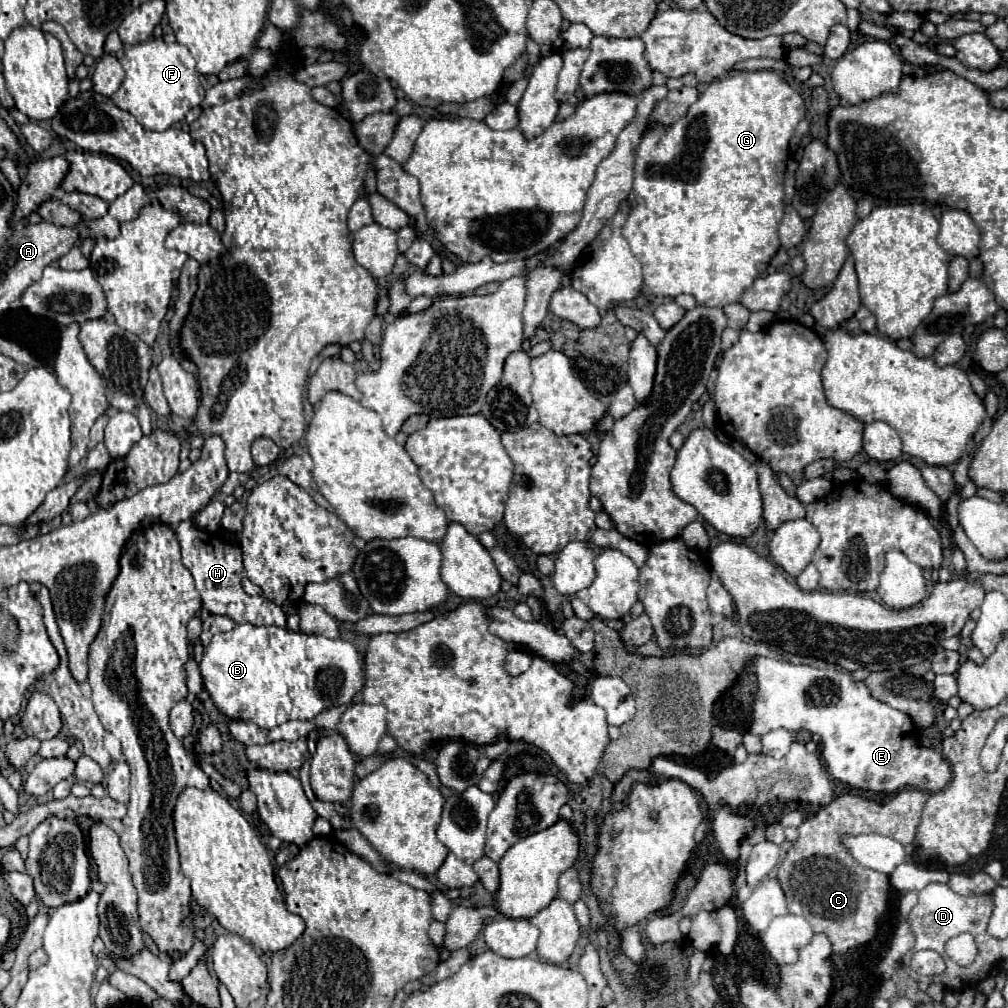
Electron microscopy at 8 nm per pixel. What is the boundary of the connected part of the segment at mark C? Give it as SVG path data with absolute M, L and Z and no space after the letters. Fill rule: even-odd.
M904 789L888 803L880 805L858 795L838 795L830 805L820 807L814 817L806 819L798 827L800 837L796 843L784 841L778 845L780 859L764 879L778 881L786 899L786 911L790 915L804 917L812 925L814 935L824 933L830 939L834 953L850 957L852 949L874 939L878 919L886 909L890 881L888 875L880 875L874 869L858 865L858 861L854 861L854 857L846 853L842 837L858 833L878 833L896 838L906 847L910 846L922 819L926 797L928 793L922 793L918 789Z

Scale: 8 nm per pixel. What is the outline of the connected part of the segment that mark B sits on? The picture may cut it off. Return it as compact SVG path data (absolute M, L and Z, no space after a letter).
M252 623L214 635L204 647L200 673L220 713L252 721L262 729L274 729L290 719L312 719L330 705L346 705L364 685L364 671L352 643Z

